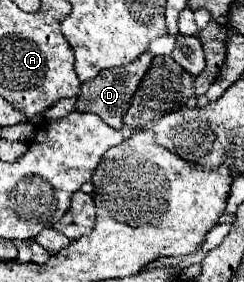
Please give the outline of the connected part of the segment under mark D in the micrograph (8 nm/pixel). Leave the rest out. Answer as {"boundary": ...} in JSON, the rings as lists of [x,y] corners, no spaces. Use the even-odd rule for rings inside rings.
{"boundary":[[[144,51],[136,61],[132,61],[130,65],[122,65],[122,67],[114,67],[114,69],[104,69],[98,77],[94,77],[92,81],[82,83],[78,99],[76,99],[76,109],[78,111],[90,111],[96,113],[98,117],[102,117],[110,127],[114,129],[122,129],[122,117],[130,107],[132,95],[138,89],[146,69],[150,67],[152,61],[152,53]]]}

